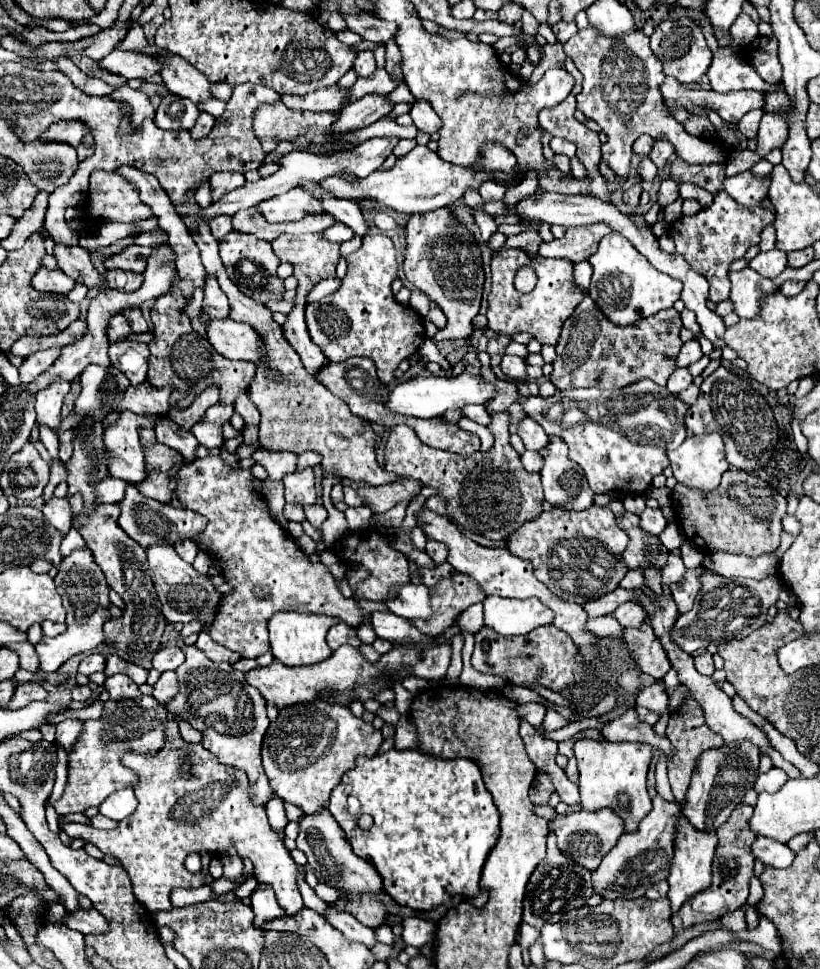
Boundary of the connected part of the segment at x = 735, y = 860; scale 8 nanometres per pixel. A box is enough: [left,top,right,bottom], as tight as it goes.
[672,805,756,931]

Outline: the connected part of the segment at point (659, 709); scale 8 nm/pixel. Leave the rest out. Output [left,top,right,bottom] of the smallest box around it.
[636,681,668,715]

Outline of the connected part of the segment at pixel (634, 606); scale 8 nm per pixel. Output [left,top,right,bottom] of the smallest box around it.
[612,603,646,627]

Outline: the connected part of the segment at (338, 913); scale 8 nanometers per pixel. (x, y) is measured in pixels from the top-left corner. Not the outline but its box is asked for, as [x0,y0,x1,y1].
[326,903,376,947]

